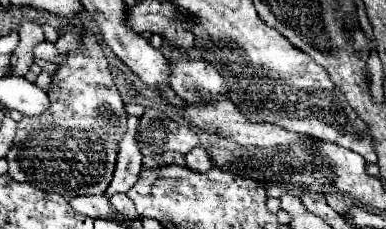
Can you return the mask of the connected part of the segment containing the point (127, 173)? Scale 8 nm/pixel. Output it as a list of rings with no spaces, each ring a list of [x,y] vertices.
[[[127,116],[127,130],[119,144],[113,180],[105,192],[107,198],[111,198],[117,192],[127,192],[137,182],[137,174],[141,170],[141,160],[143,160],[143,154],[137,142],[137,128],[139,128],[139,118]]]

